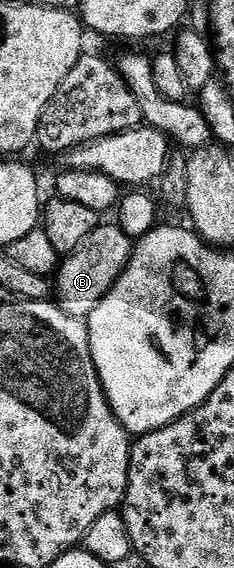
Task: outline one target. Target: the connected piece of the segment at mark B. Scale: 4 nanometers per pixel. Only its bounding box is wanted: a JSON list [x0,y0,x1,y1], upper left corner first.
[52,224,135,319]

